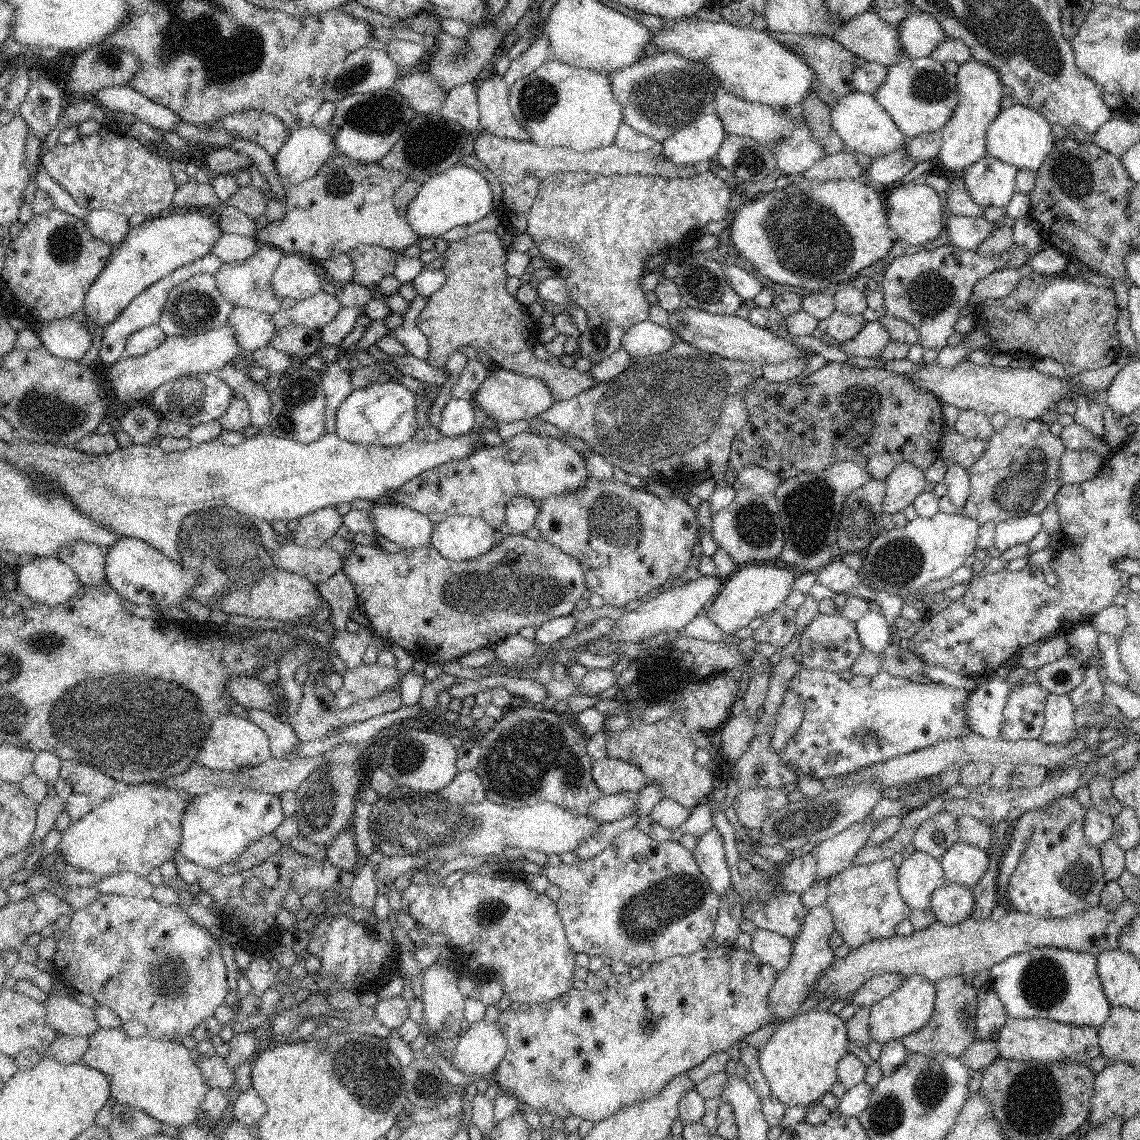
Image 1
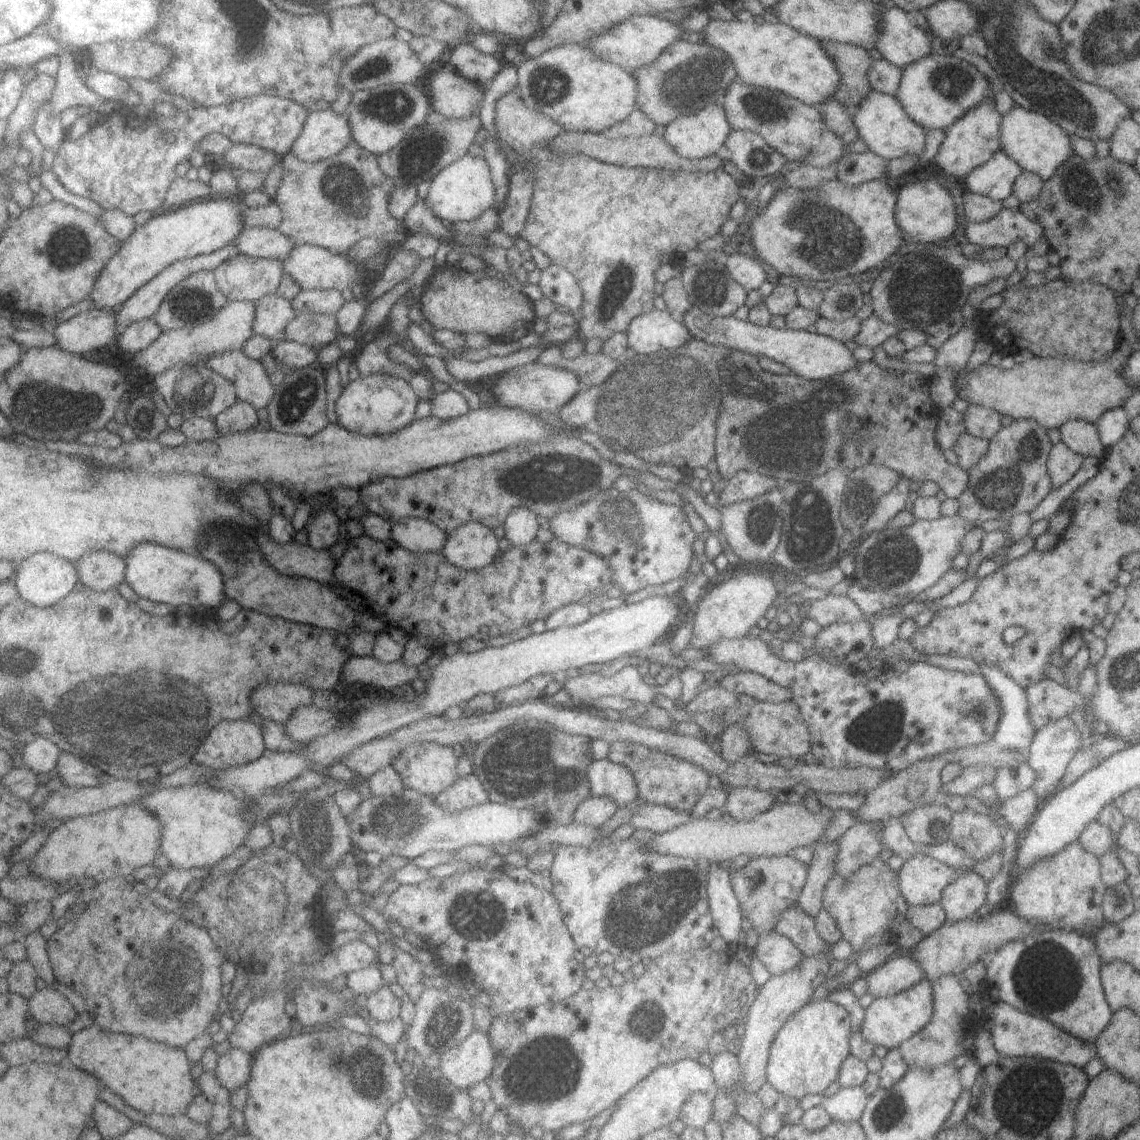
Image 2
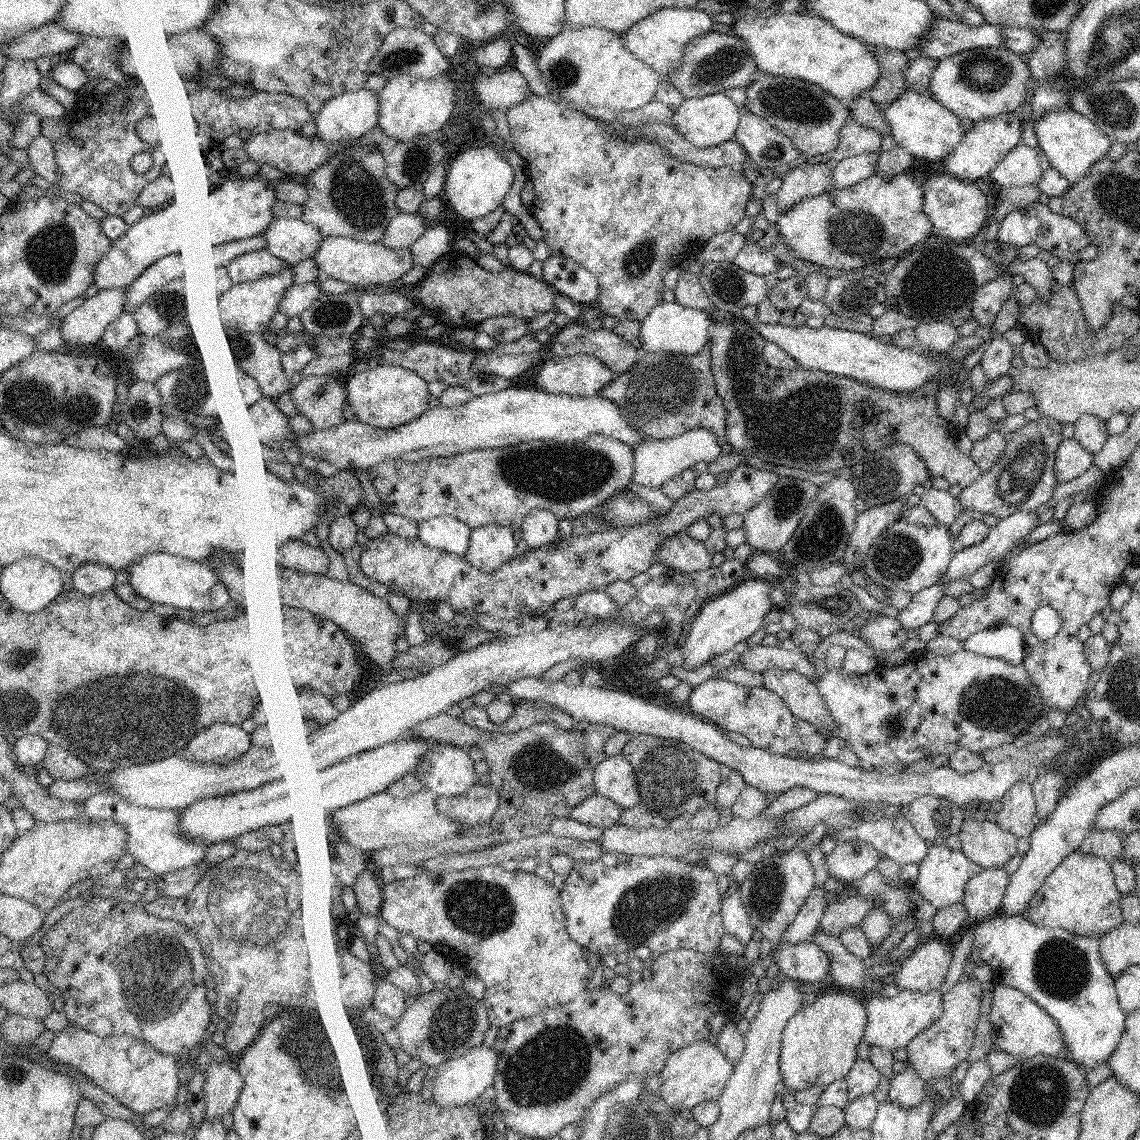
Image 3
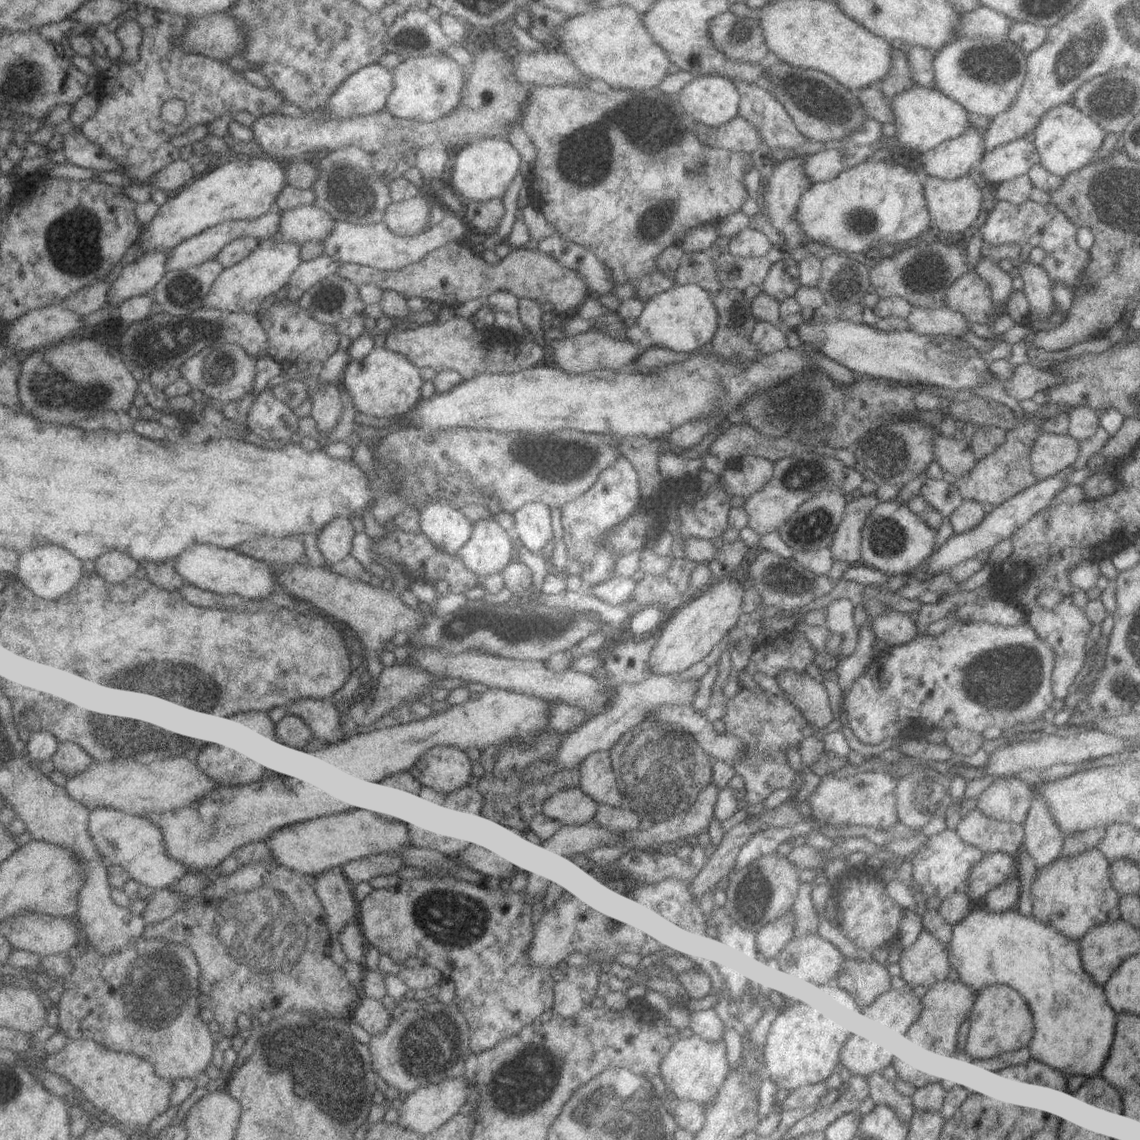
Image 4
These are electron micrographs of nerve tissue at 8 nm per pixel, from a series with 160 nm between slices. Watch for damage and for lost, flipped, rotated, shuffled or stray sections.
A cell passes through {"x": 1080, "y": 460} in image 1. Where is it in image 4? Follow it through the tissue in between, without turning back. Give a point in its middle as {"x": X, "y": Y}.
{"x": 1052, "y": 453}

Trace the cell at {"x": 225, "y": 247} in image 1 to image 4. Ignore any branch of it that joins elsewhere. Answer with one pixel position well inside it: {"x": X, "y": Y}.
{"x": 307, "y": 223}

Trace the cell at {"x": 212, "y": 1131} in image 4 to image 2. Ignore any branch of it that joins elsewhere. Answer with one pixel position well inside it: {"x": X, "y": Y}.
{"x": 235, "y": 1069}

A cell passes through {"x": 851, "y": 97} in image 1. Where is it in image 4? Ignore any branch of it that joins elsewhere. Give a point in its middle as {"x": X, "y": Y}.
{"x": 924, "y": 118}

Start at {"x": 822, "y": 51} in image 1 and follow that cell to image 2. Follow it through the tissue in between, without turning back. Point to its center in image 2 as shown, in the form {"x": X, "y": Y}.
{"x": 853, "y": 62}

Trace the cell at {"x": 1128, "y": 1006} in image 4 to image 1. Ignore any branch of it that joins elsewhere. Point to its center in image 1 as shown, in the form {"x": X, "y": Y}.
{"x": 1123, "y": 979}

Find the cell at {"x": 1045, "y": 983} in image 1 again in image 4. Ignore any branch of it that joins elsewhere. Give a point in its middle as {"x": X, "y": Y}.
{"x": 1072, "y": 1021}

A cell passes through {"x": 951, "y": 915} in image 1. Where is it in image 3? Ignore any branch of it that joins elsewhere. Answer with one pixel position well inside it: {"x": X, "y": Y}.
{"x": 982, "y": 896}

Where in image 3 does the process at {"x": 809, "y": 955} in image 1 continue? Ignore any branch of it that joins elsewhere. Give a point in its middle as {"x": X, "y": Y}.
{"x": 744, "y": 1104}

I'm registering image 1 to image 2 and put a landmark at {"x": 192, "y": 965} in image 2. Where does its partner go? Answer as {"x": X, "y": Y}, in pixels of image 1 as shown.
{"x": 192, "y": 965}

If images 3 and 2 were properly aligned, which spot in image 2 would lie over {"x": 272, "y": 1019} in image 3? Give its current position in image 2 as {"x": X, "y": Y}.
{"x": 281, "y": 1017}

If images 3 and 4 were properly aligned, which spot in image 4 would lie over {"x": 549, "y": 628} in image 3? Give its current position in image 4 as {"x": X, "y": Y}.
{"x": 538, "y": 622}

